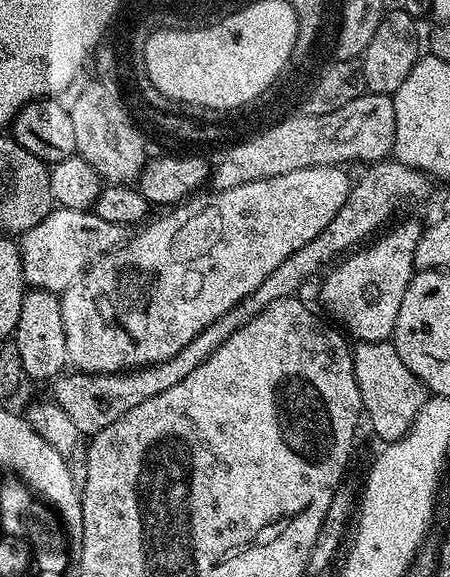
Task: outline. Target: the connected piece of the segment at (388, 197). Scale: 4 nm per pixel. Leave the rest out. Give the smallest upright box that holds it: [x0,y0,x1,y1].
[51,157,430,437]

